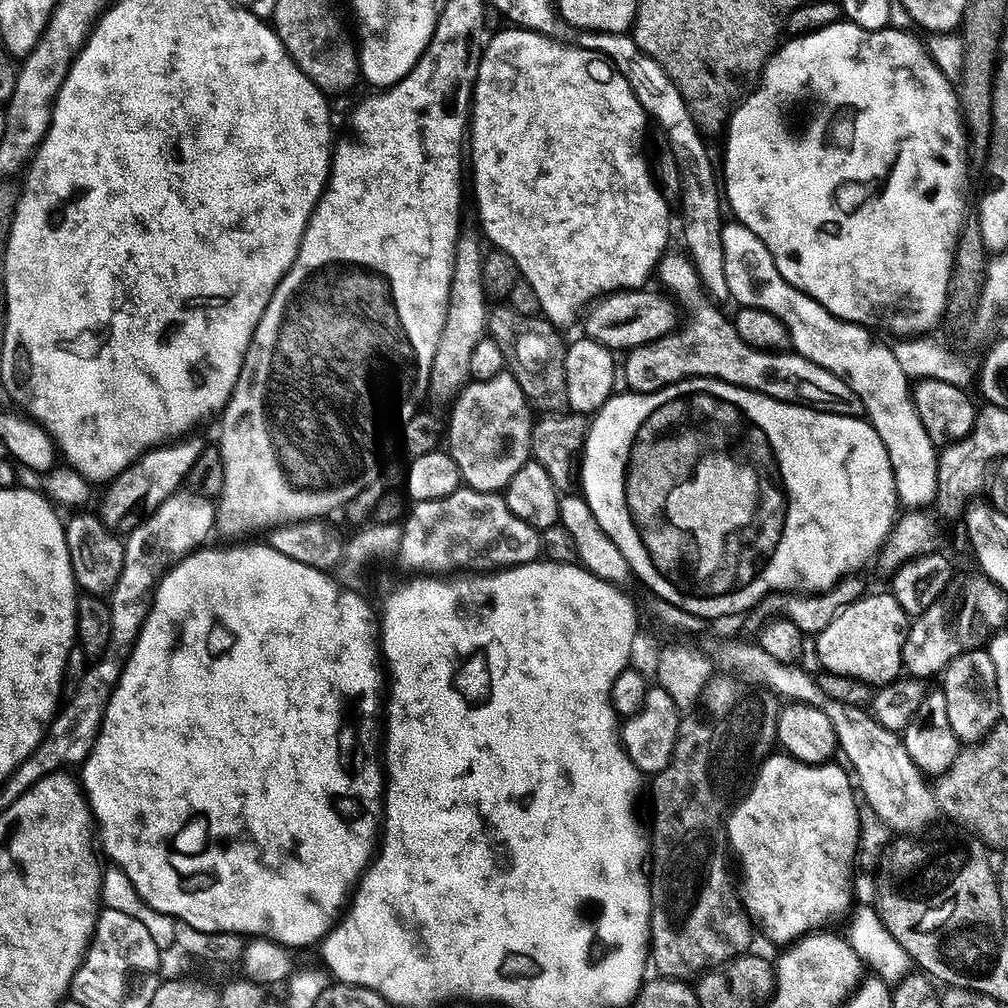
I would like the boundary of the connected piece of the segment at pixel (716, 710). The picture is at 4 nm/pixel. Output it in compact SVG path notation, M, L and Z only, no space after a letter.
M716 674L708 680L704 687L704 692L700 695L699 703L680 721L680 737L676 740L674 754L670 758L670 762L661 772L655 773L655 775L651 777L652 824L656 829L651 829L650 832L650 883L652 886L652 917L650 918L650 934L652 935L652 939L650 941L650 964L651 967L654 966L660 971L657 973L659 973L661 977L669 980L683 980L688 982L711 969L727 964L729 960L734 959L736 956L745 955L745 953L751 949L748 947L752 944L752 932L754 936L754 925L748 913L744 910L744 901L740 898L737 885L734 883L734 880L732 884L732 876L728 873L730 845L728 843L726 813L729 811L733 801L745 791L746 785L753 779L754 765L757 762L764 761L767 756L773 755L774 749L778 744L776 731L778 730L778 718L780 717L782 704L772 692L765 690L763 687L753 686L752 684L737 678L735 675L732 676L718 676L718 674Z

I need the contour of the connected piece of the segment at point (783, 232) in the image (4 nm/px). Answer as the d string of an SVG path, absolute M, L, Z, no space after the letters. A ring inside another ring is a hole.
M837 22L827 24L824 28L818 28L815 32L793 35L791 37L793 40L788 40L785 44L783 41L769 56L768 63L765 64L764 71L761 72L756 87L751 89L744 99L736 105L735 110L732 111L732 117L728 119L726 129L728 141L724 144L724 172L722 168L722 196L727 207L728 204L732 207L732 212L736 215L733 217L739 223L747 226L754 234L758 234L758 238L766 246L766 250L770 250L770 254L774 258L774 266L778 266L778 274L782 274L782 278L786 278L786 282L790 282L790 286L802 290L810 298L814 298L819 304L826 306L830 310L830 314L834 314L838 318L849 320L855 324L863 324L869 330L879 330L881 333L893 332L893 337L896 338L907 338L931 333L933 331L931 328L939 320L941 323L948 311L948 287L950 286L950 274L954 266L954 250L960 232L966 225L966 219L964 219L964 187L968 184L970 169L967 158L968 137L965 131L964 119L960 115L959 100L956 97L957 89L952 82L947 80L946 76L942 74L942 70L932 60L925 41L923 39L919 40L916 36L911 36L908 32L903 32L900 28L903 27L889 26L882 30L862 30L862 26L857 24Z

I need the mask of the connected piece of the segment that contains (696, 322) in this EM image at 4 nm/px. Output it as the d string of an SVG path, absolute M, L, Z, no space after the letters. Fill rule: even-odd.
M661 256L658 277L665 284L663 287L683 307L685 304L688 308L696 309L685 328L683 325L669 336L631 349L625 355L628 357L622 360L622 380L623 383L624 380L628 383L625 385L631 391L657 392L679 380L708 376L711 380L737 384L739 388L761 392L787 404L807 404L809 408L833 412L839 416L865 415L865 404L860 401L858 394L854 394L854 390L850 390L850 386L846 386L846 382L842 382L842 378L838 378L838 374L822 370L822 366L810 362L805 356L797 356L795 351L763 352L742 342L742 338L738 338L735 323L729 317L727 320L716 309L719 307L710 302L700 282L700 275L696 273L696 267L690 262L672 264L670 256Z

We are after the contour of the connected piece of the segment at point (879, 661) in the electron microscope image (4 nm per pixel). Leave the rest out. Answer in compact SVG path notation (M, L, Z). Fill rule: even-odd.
M891 591L865 594L842 610L826 626L826 630L815 633L814 647L818 662L824 672L846 674L858 678L870 686L892 683L901 675L904 667L903 643L906 642L910 617L898 606Z

